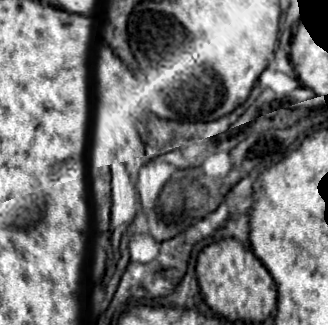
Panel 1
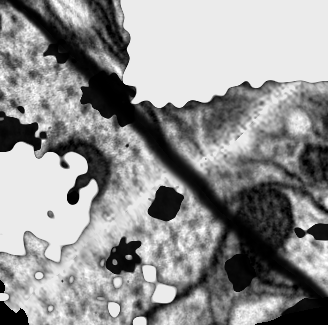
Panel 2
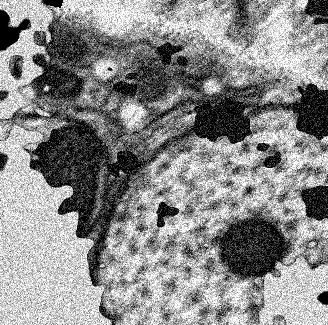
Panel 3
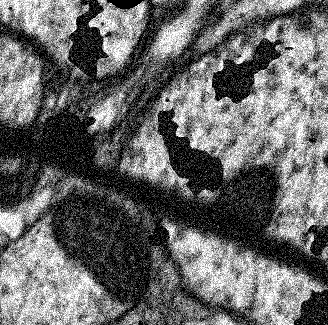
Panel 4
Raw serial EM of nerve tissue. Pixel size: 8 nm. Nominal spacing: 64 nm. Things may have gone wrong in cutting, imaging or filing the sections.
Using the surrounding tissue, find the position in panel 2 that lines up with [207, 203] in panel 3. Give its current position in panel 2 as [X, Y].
[145, 158]

